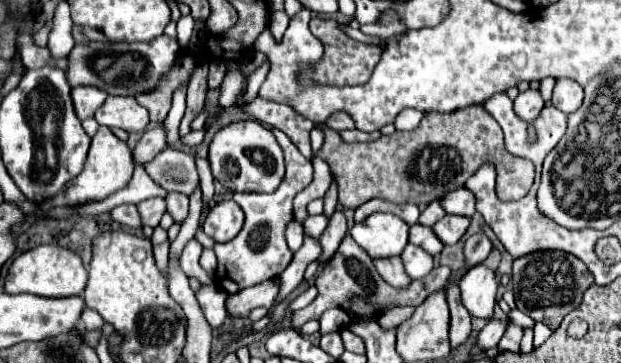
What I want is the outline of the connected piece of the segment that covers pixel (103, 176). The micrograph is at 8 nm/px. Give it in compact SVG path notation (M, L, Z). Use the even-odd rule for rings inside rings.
M98 127L96 135L92 137L92 145L90 145L90 153L88 153L84 171L78 177L74 177L64 187L64 191L60 191L54 199L44 201L42 209L50 209L56 205L78 205L78 203L106 199L108 195L124 189L130 183L132 169L134 169L134 161L132 161L132 151L128 149L128 145L124 141L120 141L116 135L112 135L112 131L108 127Z

